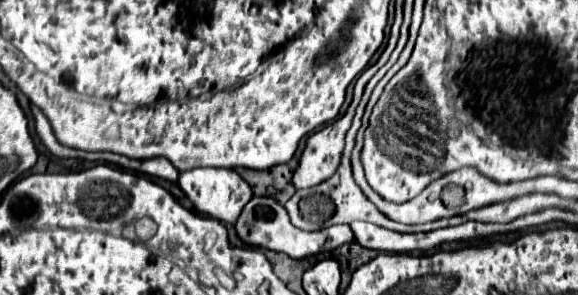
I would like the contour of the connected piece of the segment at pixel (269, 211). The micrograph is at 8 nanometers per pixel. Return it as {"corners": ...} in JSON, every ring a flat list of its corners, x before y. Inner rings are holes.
{"corners":[[253,196,249,200,249,204,243,208,235,228,237,228,237,234,243,242,259,246,259,248,283,252,291,258,305,258,305,256,315,256,315,254,321,254,321,252,329,252,329,250,335,250,335,248,339,248,347,242,353,242,353,238,355,238,347,224,329,226,329,228,319,230,319,232,299,230,291,224,287,210,275,198,263,198,263,196]]}

